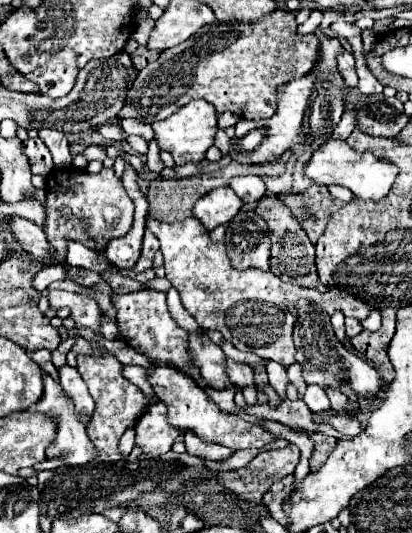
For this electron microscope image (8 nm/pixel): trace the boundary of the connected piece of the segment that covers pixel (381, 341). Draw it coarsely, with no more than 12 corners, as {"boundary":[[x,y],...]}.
{"boundary":[[384,309],[376,333],[362,331],[350,343],[392,381],[388,343],[396,331],[396,309]]}

